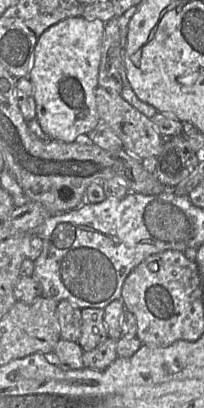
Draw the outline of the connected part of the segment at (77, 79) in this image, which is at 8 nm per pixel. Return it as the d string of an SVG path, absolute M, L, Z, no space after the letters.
M83 16L66 18L50 26L38 38L28 78L34 88L36 118L52 139L74 142L87 136L99 123L95 89L105 23Z

